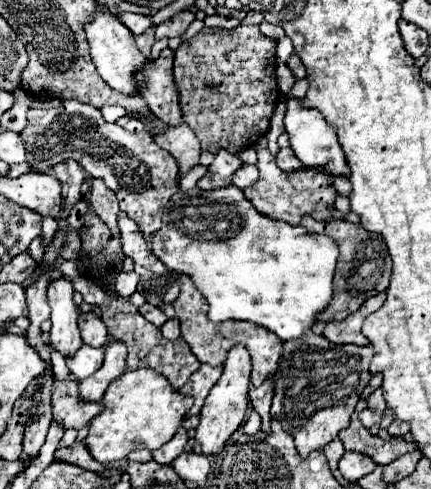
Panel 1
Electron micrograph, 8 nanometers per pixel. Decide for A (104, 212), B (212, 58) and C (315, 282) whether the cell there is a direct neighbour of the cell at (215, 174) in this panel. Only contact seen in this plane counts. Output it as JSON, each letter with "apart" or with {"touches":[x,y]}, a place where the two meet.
{"A":"apart","B":{"touches":[226,150]},"C":{"touches":[215,188]}}

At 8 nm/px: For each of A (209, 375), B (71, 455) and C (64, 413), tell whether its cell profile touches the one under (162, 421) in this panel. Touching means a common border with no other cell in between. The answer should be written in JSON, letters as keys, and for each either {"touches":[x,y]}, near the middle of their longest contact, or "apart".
{"A":{"touches":[191,397]},"B":{"touches":[93,456]},"C":{"touches":[98,413]}}

